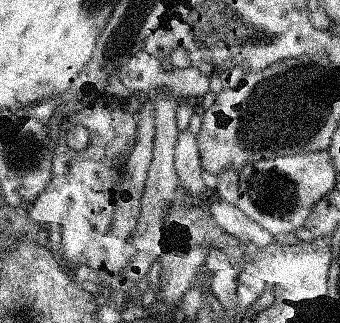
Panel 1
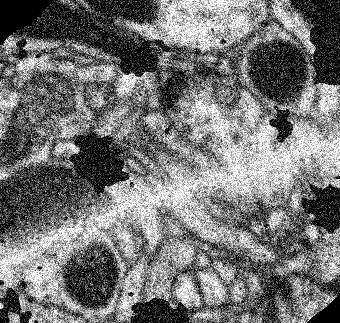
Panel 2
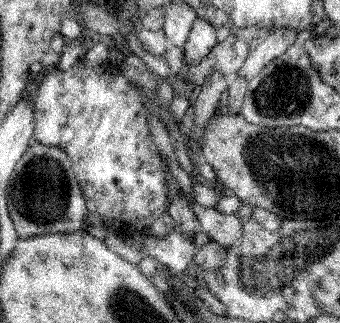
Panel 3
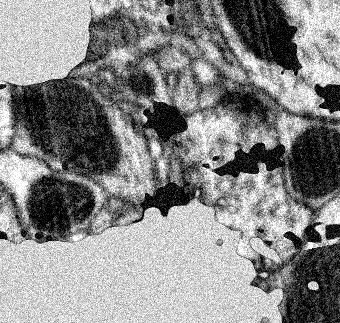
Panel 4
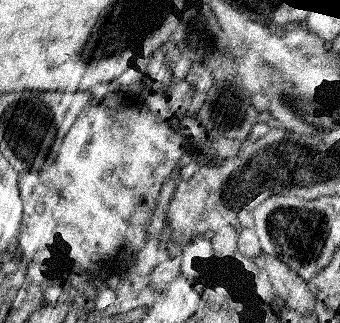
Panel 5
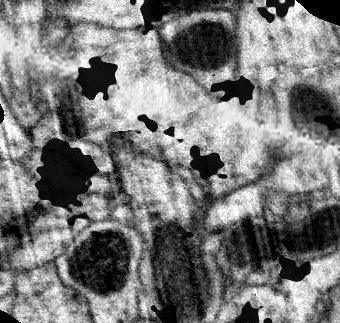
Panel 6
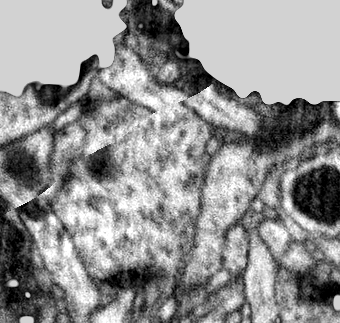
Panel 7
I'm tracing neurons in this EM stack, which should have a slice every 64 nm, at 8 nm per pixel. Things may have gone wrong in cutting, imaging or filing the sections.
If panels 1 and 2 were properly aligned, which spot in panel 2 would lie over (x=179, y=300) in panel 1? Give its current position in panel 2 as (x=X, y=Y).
(x=251, y=261)

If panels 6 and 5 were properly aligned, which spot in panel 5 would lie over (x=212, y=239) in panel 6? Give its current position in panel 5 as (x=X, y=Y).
(x=232, y=150)

